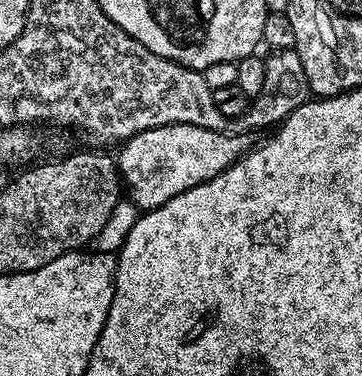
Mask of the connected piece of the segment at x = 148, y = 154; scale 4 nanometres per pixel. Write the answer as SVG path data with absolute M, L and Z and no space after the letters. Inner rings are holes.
M175 124L174 126L160 126L139 132L128 139L120 147L121 154L116 155L117 168L121 175L124 189L127 191L128 201L134 202L138 211L154 210L162 206L167 200L219 176L233 163L238 162L250 149L249 134L231 134L224 129L199 128L191 124Z

